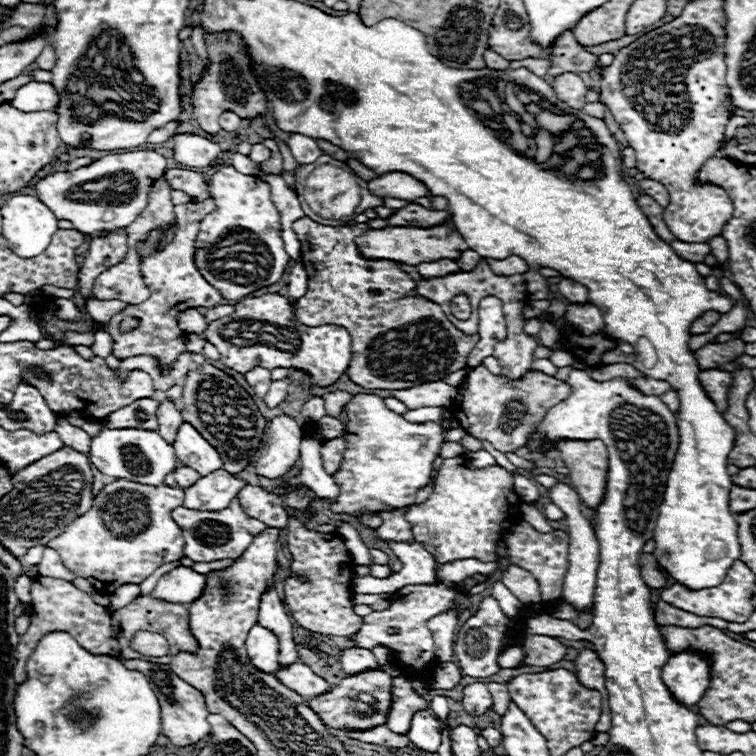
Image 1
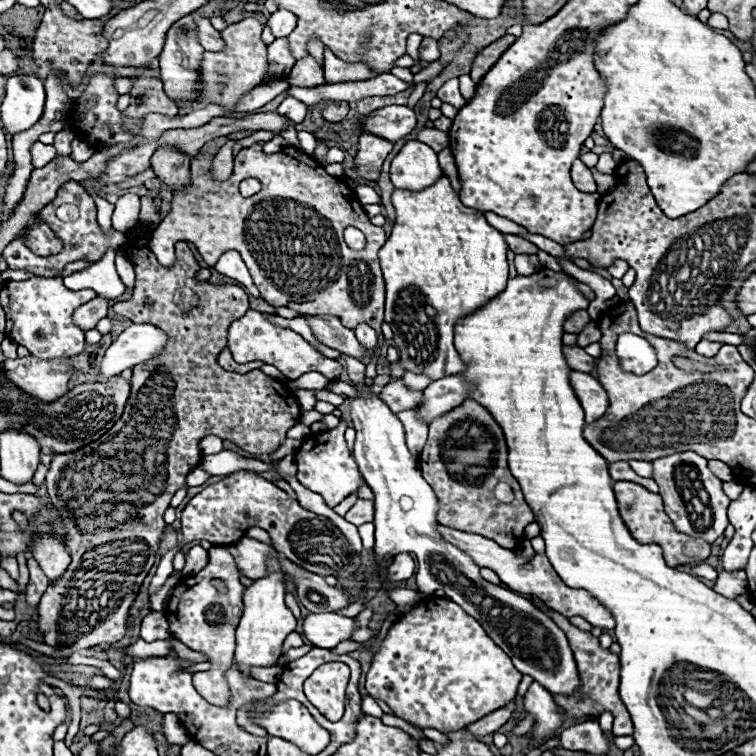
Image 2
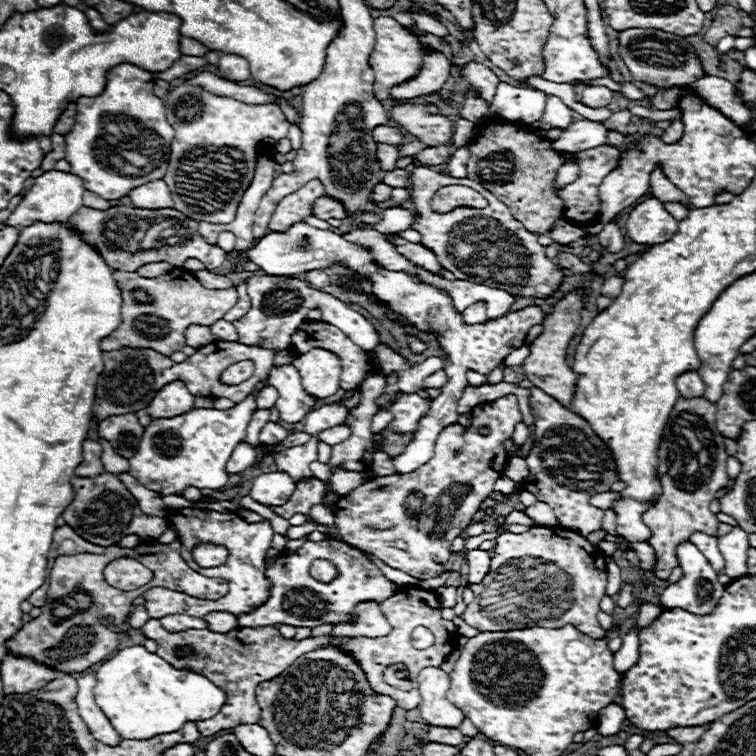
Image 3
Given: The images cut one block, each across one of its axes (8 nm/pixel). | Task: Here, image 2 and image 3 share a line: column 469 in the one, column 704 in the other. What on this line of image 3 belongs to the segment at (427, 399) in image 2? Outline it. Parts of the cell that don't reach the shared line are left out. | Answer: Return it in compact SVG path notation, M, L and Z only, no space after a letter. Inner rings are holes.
M690 372L690 374L678 376L676 388L678 388L682 398L690 398L692 400L692 398L702 398L704 396L706 384L704 384L704 380L702 380L702 376L698 372Z

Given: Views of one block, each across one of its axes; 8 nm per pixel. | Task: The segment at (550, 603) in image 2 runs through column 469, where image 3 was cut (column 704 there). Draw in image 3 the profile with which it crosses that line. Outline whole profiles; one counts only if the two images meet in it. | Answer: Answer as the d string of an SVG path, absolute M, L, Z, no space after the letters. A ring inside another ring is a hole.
M694 532L688 540L694 542L702 550L702 554L706 554L706 558L714 566L714 570L720 570L720 572L724 570L726 564L724 564L720 550L718 550L718 538L716 536L710 536L710 534L704 534L704 532Z

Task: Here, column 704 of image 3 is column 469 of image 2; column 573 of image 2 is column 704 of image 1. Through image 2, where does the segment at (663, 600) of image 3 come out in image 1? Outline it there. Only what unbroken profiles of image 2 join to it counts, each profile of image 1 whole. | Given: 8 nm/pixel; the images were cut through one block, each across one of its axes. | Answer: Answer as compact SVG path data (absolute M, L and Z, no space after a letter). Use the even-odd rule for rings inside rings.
M696 650L670 654L662 668L662 678L674 698L686 706L694 706L710 686L710 662Z

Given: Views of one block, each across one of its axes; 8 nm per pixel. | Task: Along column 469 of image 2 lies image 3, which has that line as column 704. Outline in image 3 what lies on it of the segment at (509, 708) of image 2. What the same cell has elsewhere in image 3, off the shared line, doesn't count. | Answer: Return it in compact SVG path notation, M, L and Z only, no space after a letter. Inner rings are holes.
M694 726L694 728L674 728L674 730L668 730L666 734L674 740L674 742L680 742L680 744L686 744L686 742L698 742L702 738L702 734L706 732L708 726Z

